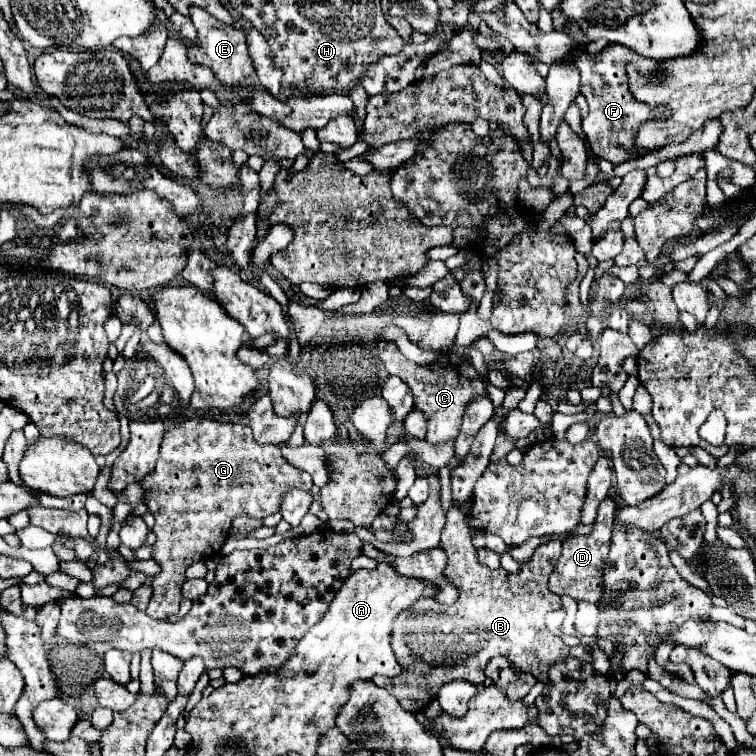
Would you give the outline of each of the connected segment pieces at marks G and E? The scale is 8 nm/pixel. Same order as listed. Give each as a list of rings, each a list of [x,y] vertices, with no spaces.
[[[196,416],[196,418],[180,420],[166,430],[160,446],[158,464],[152,474],[146,474],[142,478],[140,484],[144,488],[146,506],[156,518],[156,524],[152,528],[152,532],[156,534],[152,560],[156,560],[160,566],[160,572],[152,576],[154,592],[146,612],[154,620],[168,620],[168,616],[178,614],[180,610],[180,602],[182,602],[180,588],[182,582],[186,580],[184,578],[186,568],[198,560],[210,558],[214,552],[222,548],[222,544],[228,538],[232,518],[236,518],[238,514],[246,514],[252,518],[266,518],[268,514],[274,514],[280,510],[280,502],[286,492],[294,488],[310,490],[312,478],[310,474],[304,474],[294,466],[288,466],[278,446],[256,442],[248,426],[222,424],[210,418]]]
[[[190,6],[190,20],[194,22],[196,40],[198,40],[198,48],[192,48],[188,52],[188,58],[194,64],[202,64],[202,66],[212,68],[216,78],[224,84],[236,84],[236,82],[242,82],[254,74],[252,58],[250,58],[248,48],[246,48],[246,38],[240,30],[232,28],[230,24],[216,22],[206,10],[200,10],[196,6]]]

